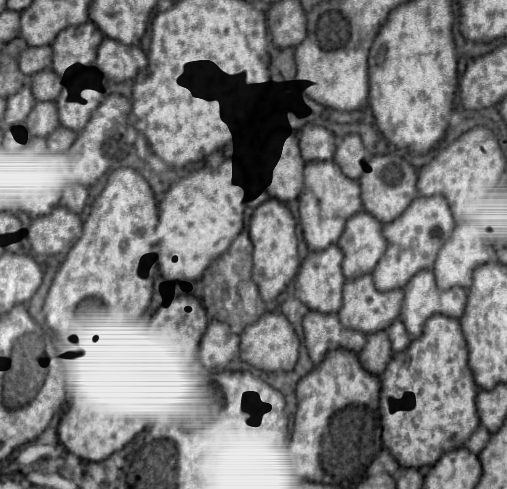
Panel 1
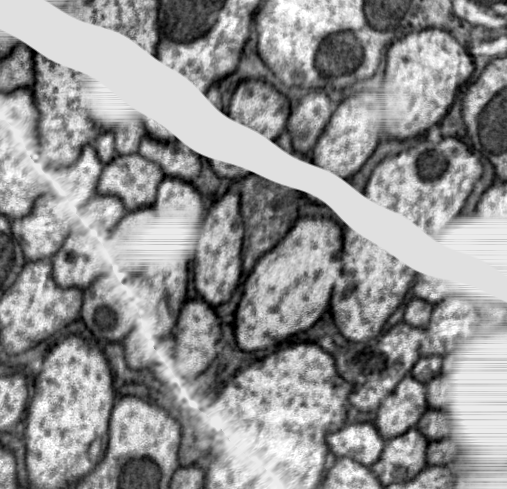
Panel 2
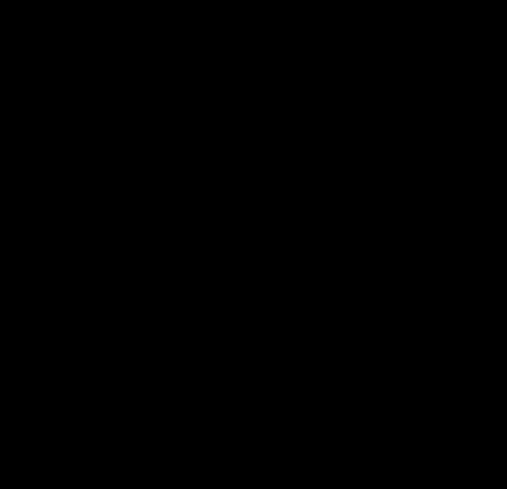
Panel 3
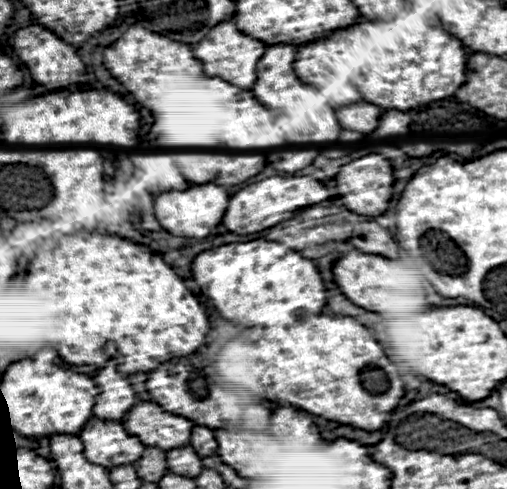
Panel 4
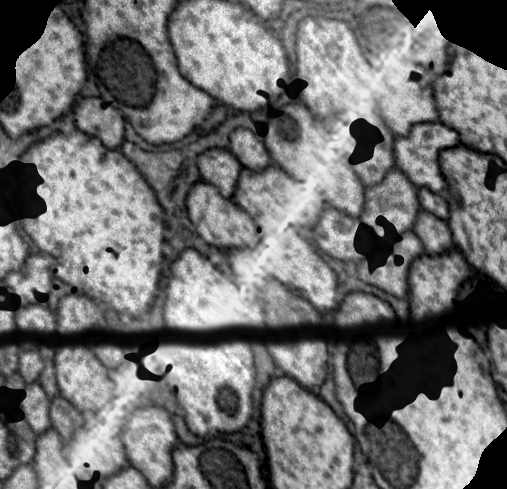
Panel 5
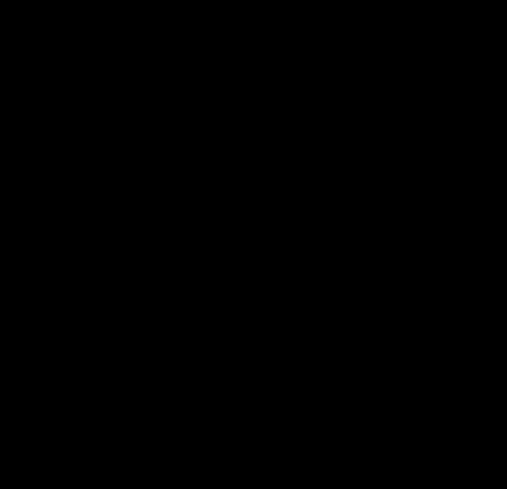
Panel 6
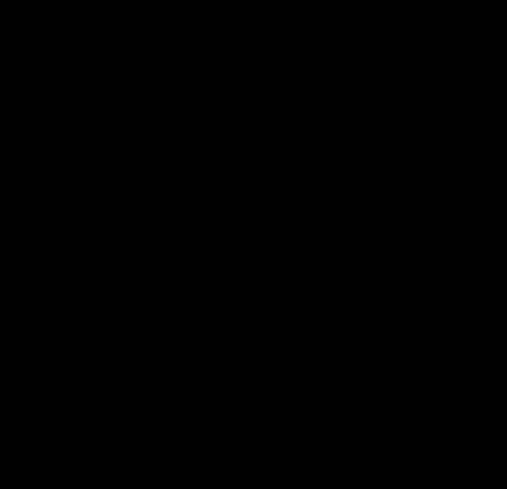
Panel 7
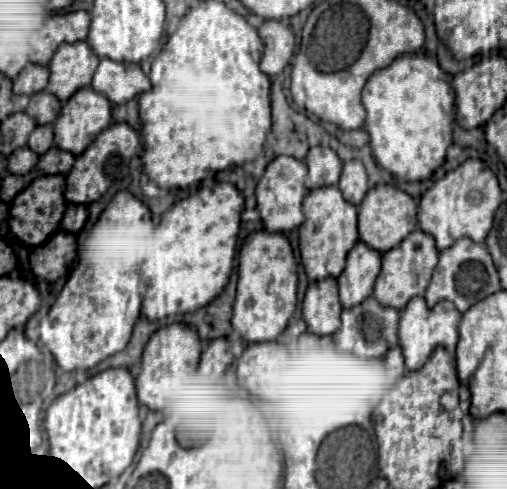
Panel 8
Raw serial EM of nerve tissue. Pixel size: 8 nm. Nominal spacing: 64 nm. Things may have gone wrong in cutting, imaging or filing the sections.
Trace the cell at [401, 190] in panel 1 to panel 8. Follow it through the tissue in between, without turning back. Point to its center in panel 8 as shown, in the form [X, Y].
[389, 215]

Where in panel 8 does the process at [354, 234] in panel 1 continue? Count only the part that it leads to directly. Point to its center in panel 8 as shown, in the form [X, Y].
[358, 280]

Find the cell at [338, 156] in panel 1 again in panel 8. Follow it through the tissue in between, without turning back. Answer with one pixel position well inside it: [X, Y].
[354, 185]

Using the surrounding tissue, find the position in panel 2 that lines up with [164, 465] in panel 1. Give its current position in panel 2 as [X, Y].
[375, 8]

